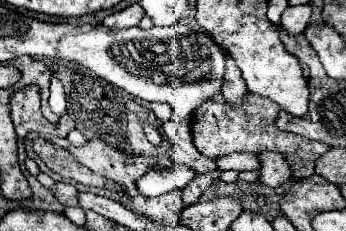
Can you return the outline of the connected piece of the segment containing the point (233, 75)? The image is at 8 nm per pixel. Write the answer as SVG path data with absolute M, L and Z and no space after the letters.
M226 55L226 75L224 75L224 85L222 85L222 95L226 101L230 101L230 105L242 105L244 97L250 95L250 91L246 91L246 83L238 71L238 67L234 65L234 59L230 59L230 55Z

